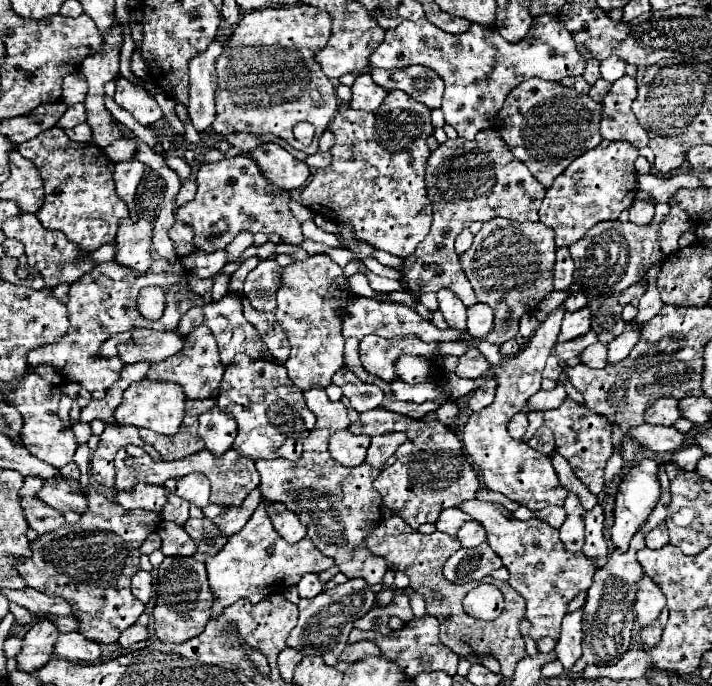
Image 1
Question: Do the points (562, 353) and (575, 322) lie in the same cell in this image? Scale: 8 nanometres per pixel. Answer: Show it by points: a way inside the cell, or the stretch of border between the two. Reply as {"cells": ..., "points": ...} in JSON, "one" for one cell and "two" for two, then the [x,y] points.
{"cells":"two","points":[[558,342],[572,341],[577,337],[581,337],[581,335],[585,335],[585,333],[588,333],[591,330]]}

